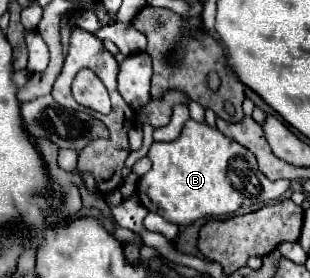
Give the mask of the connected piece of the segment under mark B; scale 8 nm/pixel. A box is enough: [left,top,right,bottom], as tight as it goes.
[138,119,290,225]

